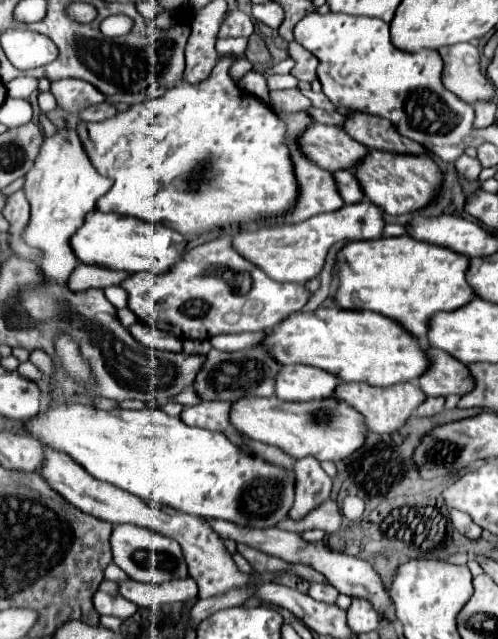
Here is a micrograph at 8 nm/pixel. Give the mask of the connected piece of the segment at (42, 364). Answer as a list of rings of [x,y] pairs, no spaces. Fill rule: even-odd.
[[[33,351],[31,353],[31,357],[29,357],[29,361],[43,373],[43,377],[45,379],[49,379],[51,375],[53,375],[53,367],[51,367],[51,357],[47,355],[47,353],[43,353],[43,351]]]

